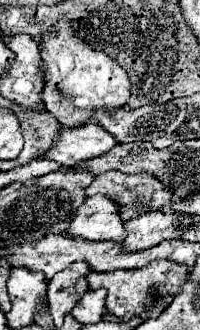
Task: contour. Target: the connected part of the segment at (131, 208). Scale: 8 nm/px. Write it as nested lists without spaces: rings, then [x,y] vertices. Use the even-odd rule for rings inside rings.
[[[108,171],[94,177],[92,185],[86,189],[88,195],[104,195],[118,203],[122,221],[138,217],[142,211],[154,211],[168,205],[172,191],[162,185],[150,173],[124,175],[120,171]]]

